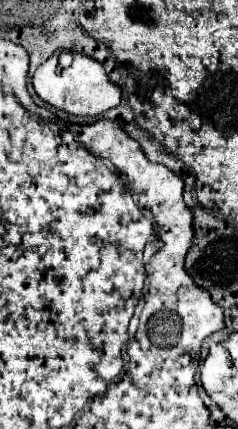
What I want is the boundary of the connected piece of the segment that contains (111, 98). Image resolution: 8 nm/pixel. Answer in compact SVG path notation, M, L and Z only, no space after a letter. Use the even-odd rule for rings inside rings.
M56 51L46 63L42 63L36 69L36 73L32 77L32 83L36 81L34 89L42 101L46 101L48 105L62 109L66 113L90 115L90 117L104 113L120 103L120 87L110 81L110 77L106 75L106 69L100 61L96 61L84 53L74 53L72 63L68 67L62 67L60 65L62 53L64 51Z

